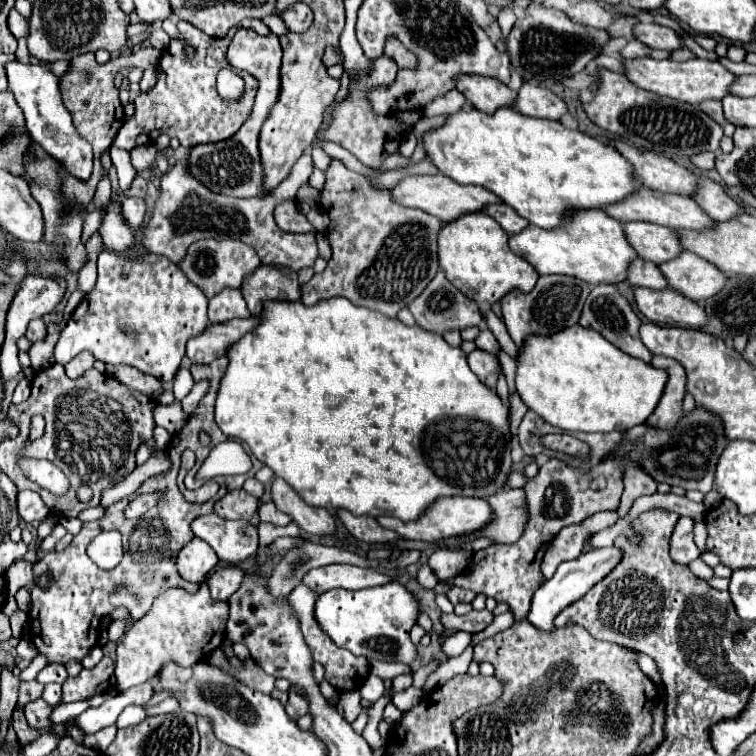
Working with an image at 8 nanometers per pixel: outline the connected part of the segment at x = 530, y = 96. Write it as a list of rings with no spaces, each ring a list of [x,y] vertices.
[[[525,81],[521,85],[513,107],[523,115],[543,117],[543,119],[559,119],[567,111],[563,99],[559,99],[551,89],[531,81]]]

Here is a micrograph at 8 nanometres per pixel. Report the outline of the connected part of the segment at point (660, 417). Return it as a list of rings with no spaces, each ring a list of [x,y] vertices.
[[[663,355],[653,357],[651,365],[657,369],[665,369],[669,373],[669,381],[665,385],[661,401],[657,403],[657,409],[649,415],[645,425],[653,427],[653,429],[663,429],[663,431],[671,429],[673,431],[675,423],[683,417],[681,391],[685,393],[685,369],[675,359],[667,359]]]

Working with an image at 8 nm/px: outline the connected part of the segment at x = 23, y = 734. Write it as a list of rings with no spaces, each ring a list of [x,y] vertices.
[[[17,705],[15,713],[13,713],[13,729],[15,729],[15,733],[17,733],[17,739],[19,739],[23,745],[35,741],[35,739],[41,735],[41,733],[37,733],[35,729],[31,729],[31,727],[27,725],[25,715],[23,715],[23,707],[21,707],[21,705]]]

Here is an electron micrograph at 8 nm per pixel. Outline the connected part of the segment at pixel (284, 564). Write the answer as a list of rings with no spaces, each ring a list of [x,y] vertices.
[[[305,541],[303,545],[287,551],[287,555],[281,559],[281,563],[275,567],[275,571],[267,579],[267,585],[271,585],[271,593],[275,593],[275,595],[289,595],[291,589],[295,589],[301,583],[303,573],[307,573],[313,567],[323,567],[323,565],[331,565],[331,563],[351,564],[374,569],[380,566],[376,559],[363,559],[355,553],[349,553],[349,551],[343,551],[337,547],[325,547],[319,543]]]

